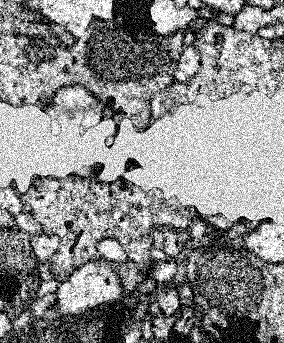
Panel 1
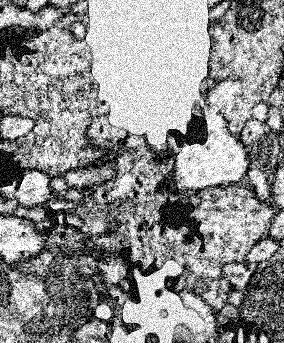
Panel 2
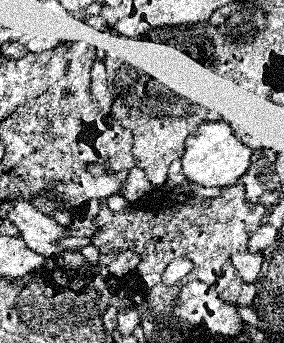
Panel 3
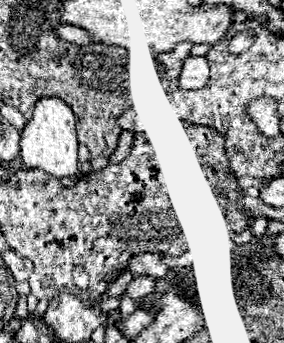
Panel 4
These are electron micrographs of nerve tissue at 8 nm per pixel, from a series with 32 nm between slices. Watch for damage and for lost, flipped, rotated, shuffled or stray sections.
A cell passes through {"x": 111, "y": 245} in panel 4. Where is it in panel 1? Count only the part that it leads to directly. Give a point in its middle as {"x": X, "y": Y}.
{"x": 120, "y": 201}

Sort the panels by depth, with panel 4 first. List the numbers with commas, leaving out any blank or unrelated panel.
4, 2, 1, 3

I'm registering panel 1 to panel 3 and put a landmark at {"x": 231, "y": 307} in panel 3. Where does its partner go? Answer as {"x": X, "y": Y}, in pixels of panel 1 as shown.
{"x": 60, "y": 283}

